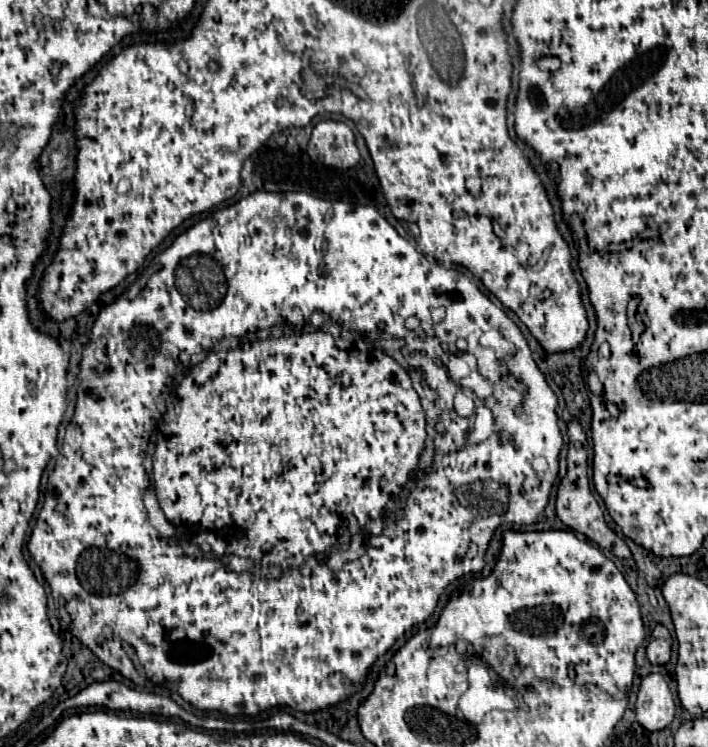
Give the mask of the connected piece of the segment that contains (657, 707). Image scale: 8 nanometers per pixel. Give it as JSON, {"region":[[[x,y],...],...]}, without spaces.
{"region":[[[649,673],[641,679],[635,713],[639,725],[643,725],[647,731],[661,731],[671,725],[675,703],[663,675]]]}

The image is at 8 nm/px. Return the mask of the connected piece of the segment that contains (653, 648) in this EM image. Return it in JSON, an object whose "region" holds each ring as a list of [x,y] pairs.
{"region":[[[657,625],[647,645],[647,657],[653,665],[665,665],[671,657],[671,635],[663,625]]]}

